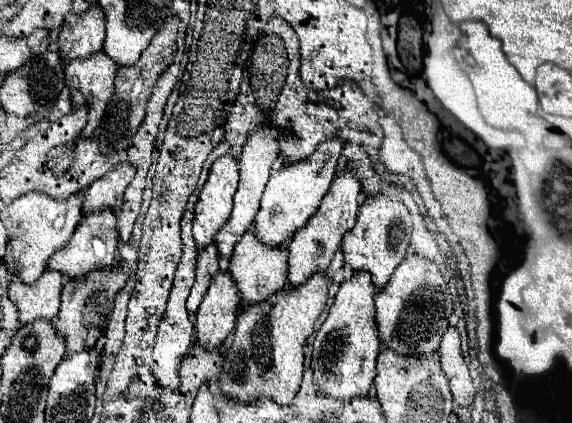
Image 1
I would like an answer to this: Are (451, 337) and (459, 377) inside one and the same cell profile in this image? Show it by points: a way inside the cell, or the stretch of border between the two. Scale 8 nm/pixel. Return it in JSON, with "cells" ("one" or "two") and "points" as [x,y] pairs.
{"cells":"one","points":[[453,357]]}

